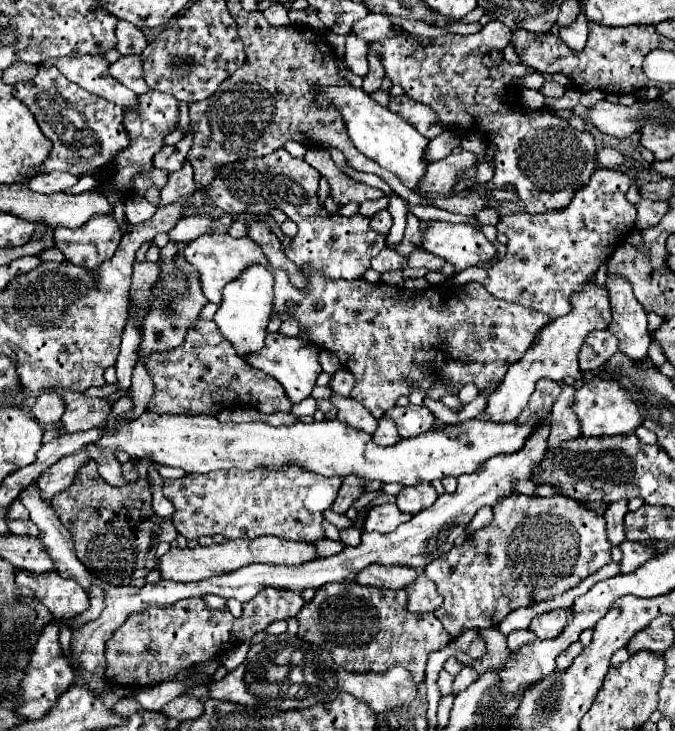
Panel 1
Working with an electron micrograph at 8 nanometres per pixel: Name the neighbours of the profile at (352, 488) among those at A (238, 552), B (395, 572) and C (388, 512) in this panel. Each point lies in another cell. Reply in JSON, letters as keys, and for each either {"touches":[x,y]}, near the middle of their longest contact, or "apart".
{"A":"apart","B":"apart","C":"apart"}

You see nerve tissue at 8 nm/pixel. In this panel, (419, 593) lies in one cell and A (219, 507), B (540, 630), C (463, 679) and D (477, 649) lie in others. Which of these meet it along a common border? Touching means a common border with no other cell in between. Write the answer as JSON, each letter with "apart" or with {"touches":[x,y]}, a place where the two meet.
{"A":"apart","B":"apart","C":"apart","D":"apart"}

